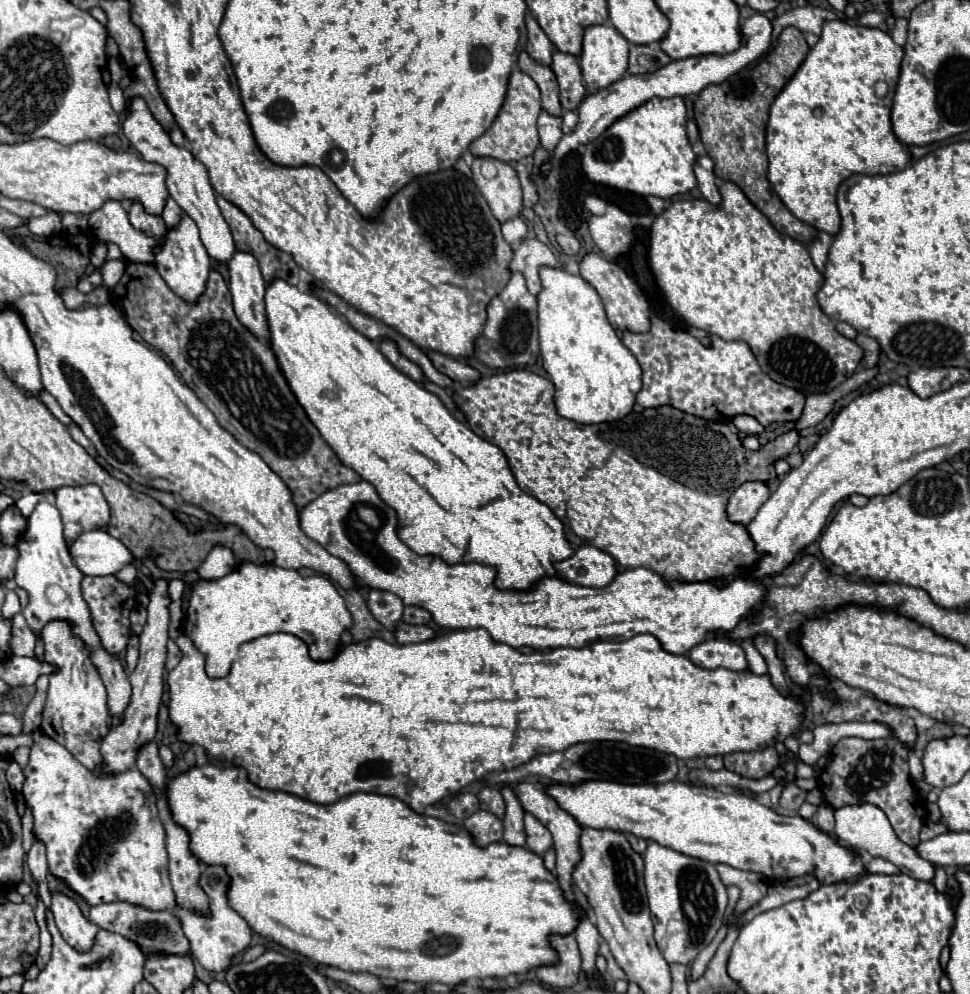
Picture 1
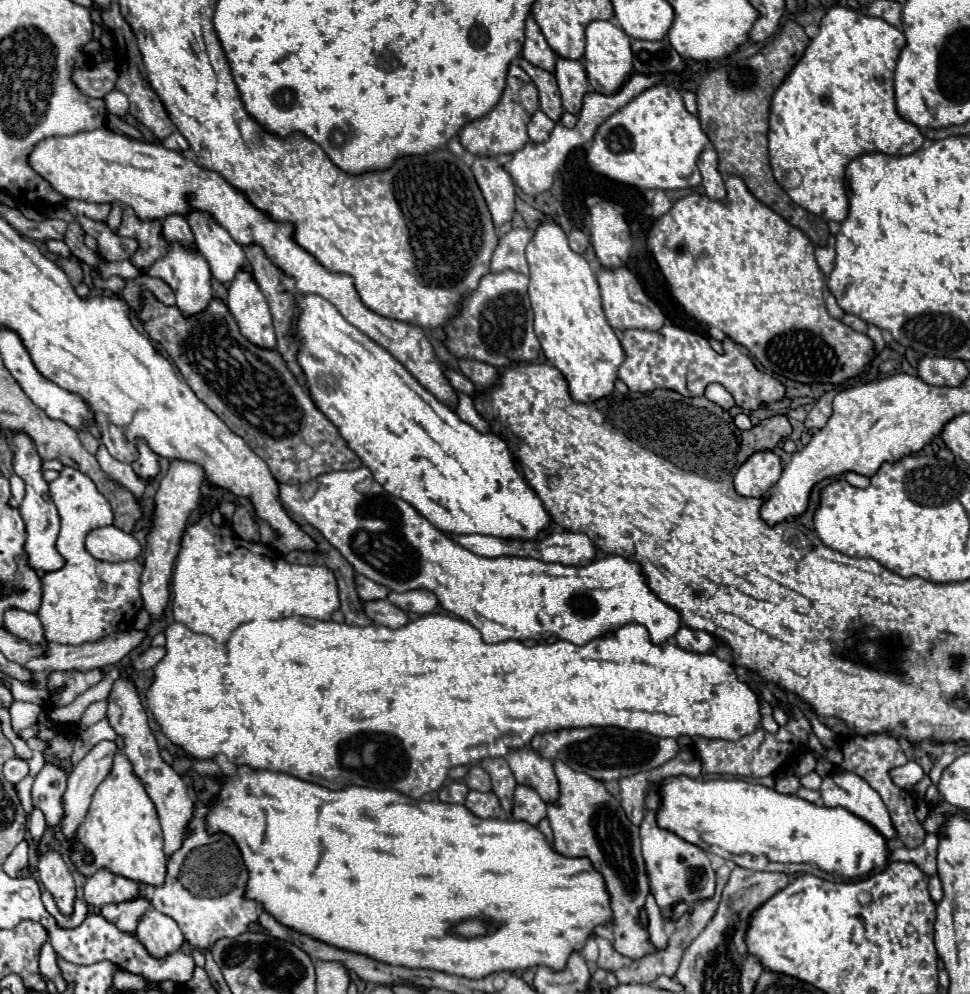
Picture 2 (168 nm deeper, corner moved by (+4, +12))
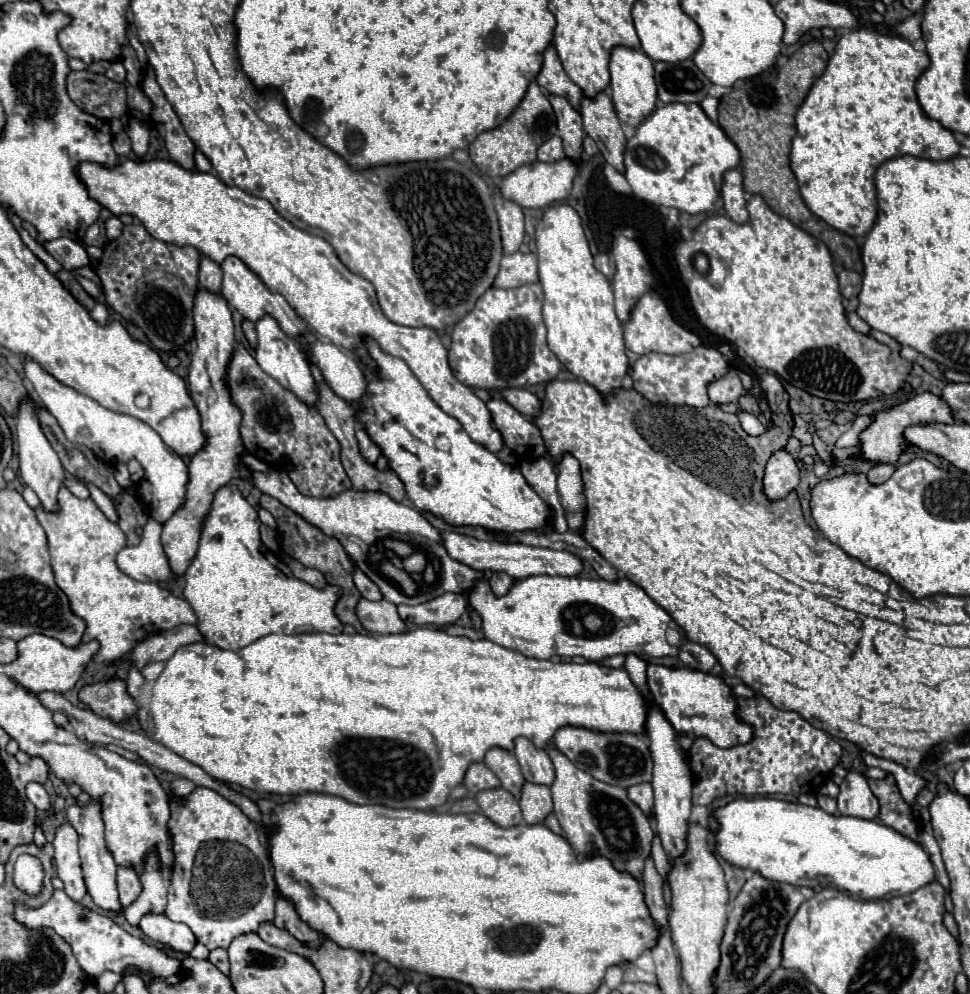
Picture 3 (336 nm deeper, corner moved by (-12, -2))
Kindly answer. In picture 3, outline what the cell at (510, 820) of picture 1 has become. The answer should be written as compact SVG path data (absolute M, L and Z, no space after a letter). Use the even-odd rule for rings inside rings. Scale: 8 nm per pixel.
M492 748L492 750L486 752L484 762L500 778L502 788L508 790L518 800L520 790L522 790L526 780L524 780L522 772L520 772L520 766L518 766L514 754L506 752L506 750L500 750L500 748Z

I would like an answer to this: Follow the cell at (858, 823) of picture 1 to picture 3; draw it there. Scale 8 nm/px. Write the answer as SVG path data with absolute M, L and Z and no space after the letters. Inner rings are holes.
M850 770L840 784L838 794L838 812L842 816L856 816L864 820L876 820L880 812L878 798L868 788L868 782L862 774Z

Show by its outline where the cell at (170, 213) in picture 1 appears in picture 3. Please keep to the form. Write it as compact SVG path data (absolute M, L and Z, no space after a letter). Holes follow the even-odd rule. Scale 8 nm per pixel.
M204 254L200 258L198 278L200 278L200 286L202 288L208 288L212 292L220 292L220 286L222 286L222 270L220 270L220 264L216 264L214 260L210 260Z

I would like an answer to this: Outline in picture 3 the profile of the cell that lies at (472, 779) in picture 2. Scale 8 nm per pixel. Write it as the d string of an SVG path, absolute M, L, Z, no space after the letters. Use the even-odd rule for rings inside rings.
M472 764L472 766L468 768L468 772L466 772L464 786L466 786L472 794L478 794L480 790L500 788L500 780L498 780L496 774L492 774L492 770L488 770L484 764Z

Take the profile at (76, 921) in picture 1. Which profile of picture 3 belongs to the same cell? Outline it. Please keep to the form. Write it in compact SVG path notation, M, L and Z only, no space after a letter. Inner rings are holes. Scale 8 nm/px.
M64 824L56 830L54 846L54 862L58 878L64 882L64 892L80 902L86 896L86 884L82 876L80 856L78 856L78 834L70 824Z

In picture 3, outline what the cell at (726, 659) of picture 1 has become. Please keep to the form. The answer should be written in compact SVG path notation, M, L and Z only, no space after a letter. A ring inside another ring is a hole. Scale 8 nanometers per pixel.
M686 640L680 646L678 660L688 668L696 668L696 670L704 670L704 672L712 670L712 666L716 664L716 656L708 648L704 648L696 642L690 642L690 640Z

